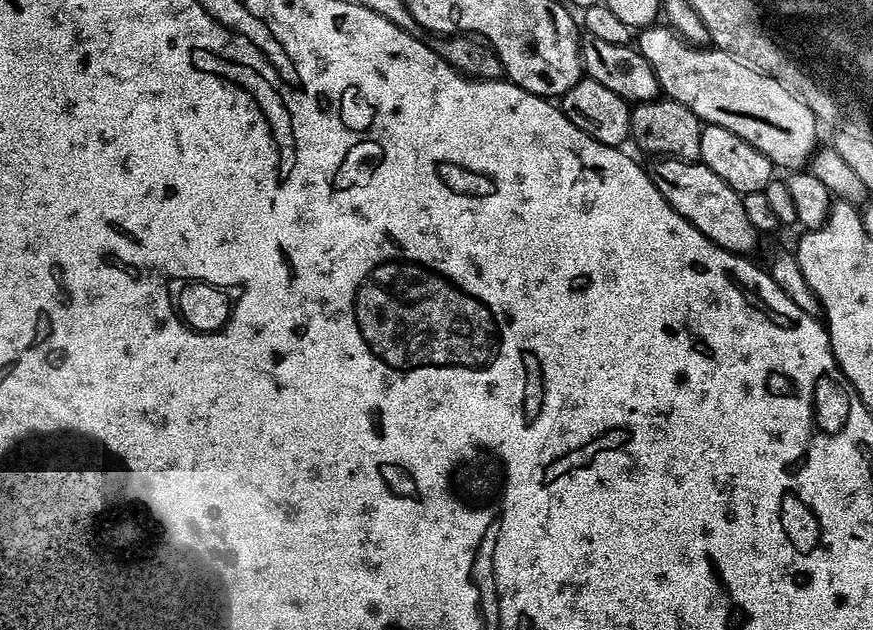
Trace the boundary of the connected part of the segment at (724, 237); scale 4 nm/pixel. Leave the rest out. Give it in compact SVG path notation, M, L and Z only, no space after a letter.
M656 158L651 163L652 168L647 169L648 177L681 221L694 225L705 240L717 248L725 248L730 254L749 254L755 250L758 233L750 226L750 218L746 218L741 193L726 186L714 170L695 160Z

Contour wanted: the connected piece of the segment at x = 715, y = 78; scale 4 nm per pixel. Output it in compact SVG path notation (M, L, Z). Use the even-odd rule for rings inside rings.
M649 26L639 36L638 51L654 70L661 93L667 99L682 102L682 106L694 110L704 124L734 130L738 138L766 154L777 169L800 170L811 161L818 148L816 116L773 78L719 48L689 44L667 26Z

